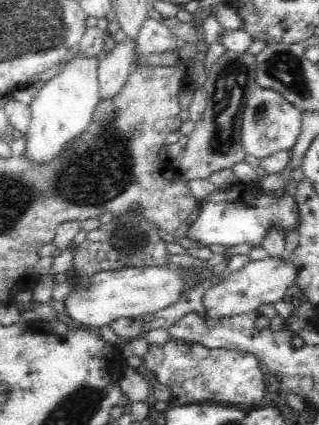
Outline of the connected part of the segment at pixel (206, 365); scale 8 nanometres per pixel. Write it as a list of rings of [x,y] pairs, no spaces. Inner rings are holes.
[[[173,339],[163,345],[148,345],[144,354],[145,366],[154,374],[154,380],[172,392],[171,399],[179,404],[227,402],[245,404],[237,408],[261,406],[265,400],[265,375],[260,360],[248,352],[235,348],[207,348],[199,343],[185,343]]]

